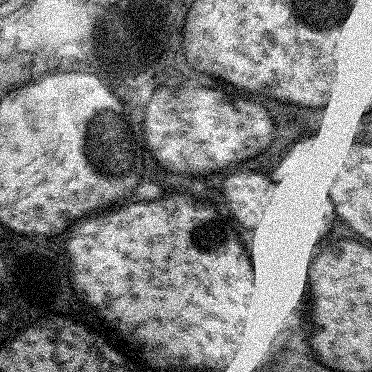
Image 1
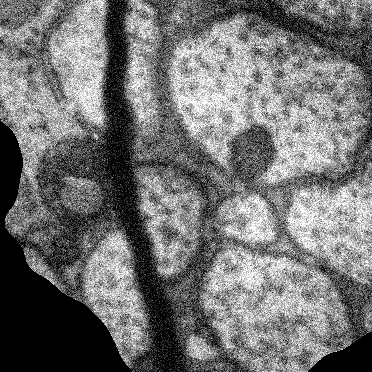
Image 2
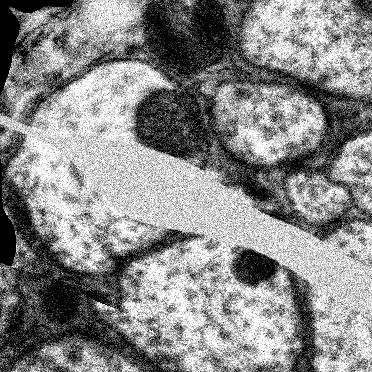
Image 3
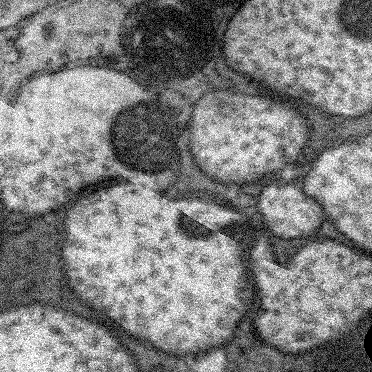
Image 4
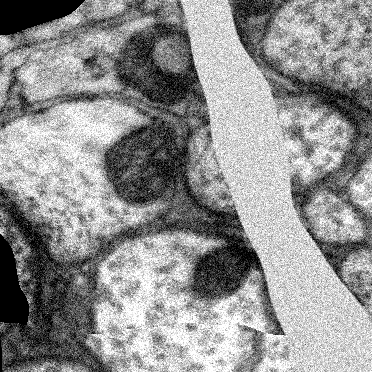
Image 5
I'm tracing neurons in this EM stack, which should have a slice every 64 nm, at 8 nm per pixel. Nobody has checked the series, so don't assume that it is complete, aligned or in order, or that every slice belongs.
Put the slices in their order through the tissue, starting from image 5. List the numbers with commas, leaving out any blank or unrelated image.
5, 2, 4, 3, 1

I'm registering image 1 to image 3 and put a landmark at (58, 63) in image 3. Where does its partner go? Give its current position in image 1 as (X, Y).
(15, 63)

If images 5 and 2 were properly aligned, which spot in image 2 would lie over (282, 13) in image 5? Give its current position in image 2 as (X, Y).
(88, 263)

